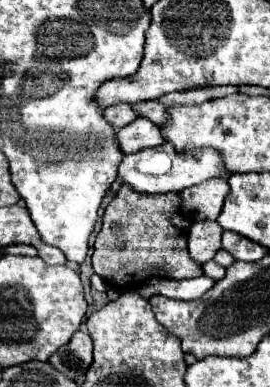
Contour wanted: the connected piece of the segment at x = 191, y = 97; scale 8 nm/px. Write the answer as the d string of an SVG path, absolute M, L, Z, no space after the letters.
M209 86L209 88L191 88L185 92L169 92L159 98L159 104L175 106L175 104L201 104L205 100L213 100L225 94L235 94L235 86Z

